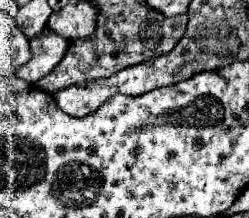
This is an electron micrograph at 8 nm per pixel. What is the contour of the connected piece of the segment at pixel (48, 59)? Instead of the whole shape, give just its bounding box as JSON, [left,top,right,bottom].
[17,30,69,84]

